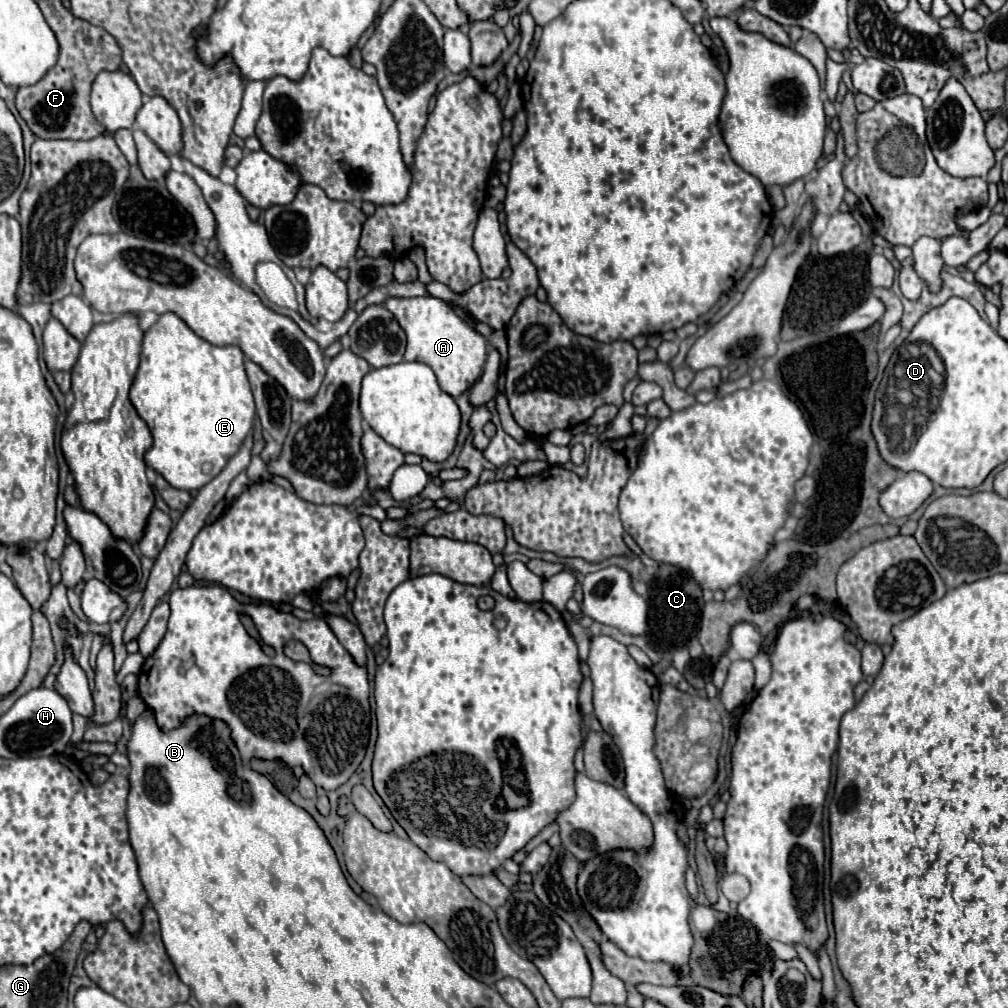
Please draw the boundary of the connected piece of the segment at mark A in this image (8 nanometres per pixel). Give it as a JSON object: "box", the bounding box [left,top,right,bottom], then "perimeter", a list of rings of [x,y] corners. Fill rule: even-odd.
{"box":[385,296,487,398],"perimeter":[[[393,296],[387,298],[385,308],[397,318],[399,326],[407,334],[405,360],[417,360],[429,364],[439,380],[441,390],[453,398],[467,392],[475,384],[485,364],[487,340],[451,304],[433,296],[421,296],[421,298]]]}

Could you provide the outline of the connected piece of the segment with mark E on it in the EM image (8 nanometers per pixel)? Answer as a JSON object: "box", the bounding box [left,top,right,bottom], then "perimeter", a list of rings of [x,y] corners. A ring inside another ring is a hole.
{"box":[131,314,255,490],"perimeter":[[[161,314],[159,320],[145,332],[141,364],[131,384],[131,404],[151,430],[153,446],[145,454],[147,466],[159,472],[173,488],[199,490],[213,480],[227,460],[239,450],[249,434],[255,416],[255,402],[249,380],[243,368],[243,352],[237,346],[213,346],[199,338],[177,314]],[[203,464],[211,464],[211,472],[203,472]]]}

